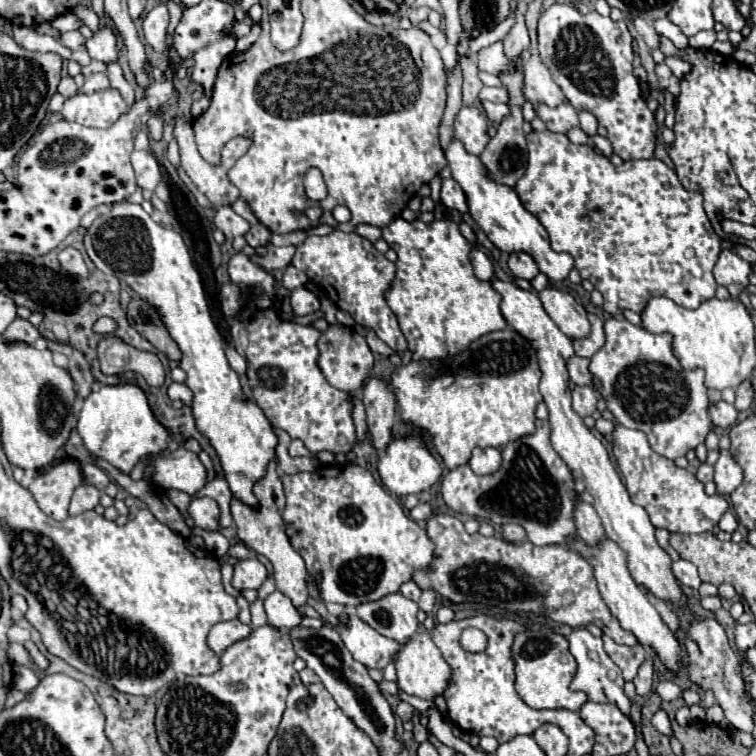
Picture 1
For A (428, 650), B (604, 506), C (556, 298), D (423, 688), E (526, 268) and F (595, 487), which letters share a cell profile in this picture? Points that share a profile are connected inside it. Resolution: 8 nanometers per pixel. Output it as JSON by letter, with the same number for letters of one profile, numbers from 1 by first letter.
{"A":1,"B":2,"C":3,"D":1,"E":4,"F":2}

